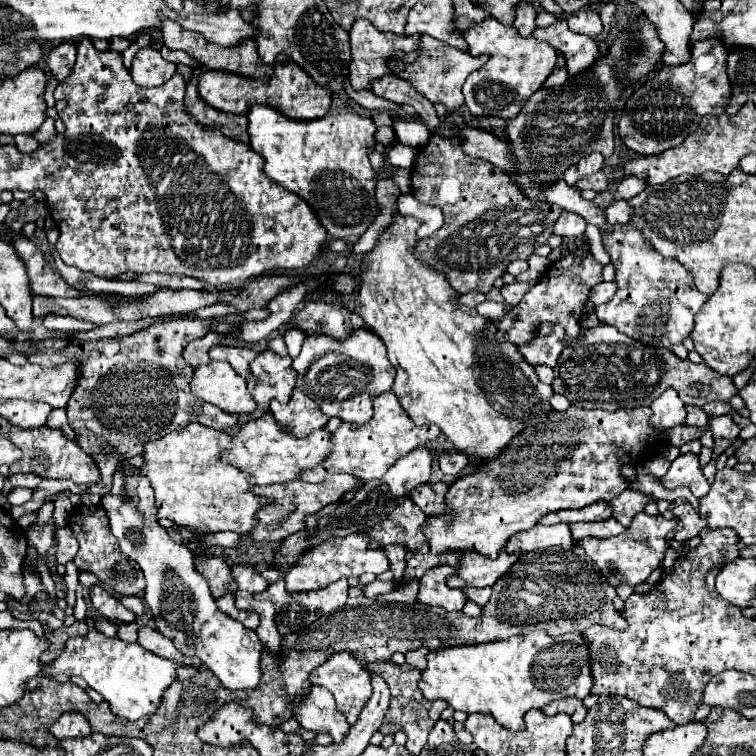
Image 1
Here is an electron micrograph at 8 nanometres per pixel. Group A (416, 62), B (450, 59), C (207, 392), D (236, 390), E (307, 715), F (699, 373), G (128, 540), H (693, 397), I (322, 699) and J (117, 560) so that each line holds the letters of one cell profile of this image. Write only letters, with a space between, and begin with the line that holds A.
A B
C D
E I
F H
G
J

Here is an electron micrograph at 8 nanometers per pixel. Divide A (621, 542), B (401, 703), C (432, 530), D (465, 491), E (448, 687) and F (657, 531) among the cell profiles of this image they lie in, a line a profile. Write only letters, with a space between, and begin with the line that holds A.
A F
B
C D
E

